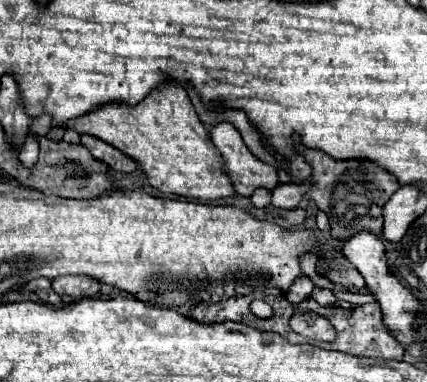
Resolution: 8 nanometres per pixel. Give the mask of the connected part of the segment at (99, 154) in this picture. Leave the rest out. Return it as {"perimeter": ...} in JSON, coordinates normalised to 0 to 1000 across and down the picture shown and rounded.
{"perimeter":[[[192,356],[192,377],[211,393],[211,403],[225,414],[225,419],[239,419],[244,429],[253,429],[262,445],[272,445],[272,450],[290,450],[290,455],[300,455],[300,450],[314,450],[319,440],[323,440],[323,429],[309,419],[309,414],[300,414],[295,403],[286,403],[281,393],[272,393],[267,382],[258,382],[258,377],[248,377],[248,372],[239,372],[239,366],[230,366],[230,361],[220,361],[220,356]]]}

